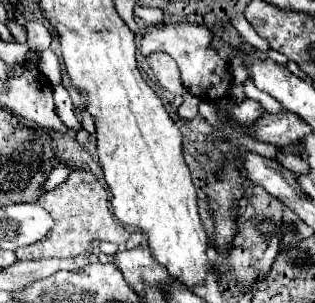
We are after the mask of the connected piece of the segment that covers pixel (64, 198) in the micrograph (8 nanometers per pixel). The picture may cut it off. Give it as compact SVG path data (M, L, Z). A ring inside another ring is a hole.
M75 170L71 172L71 176L59 184L53 192L47 192L39 198L39 204L51 214L51 218L55 220L55 226L51 228L51 232L35 242L33 246L25 246L25 248L17 248L17 258L19 260L37 260L37 258L73 258L79 256L81 252L87 250L87 246L95 240L101 242L113 242L117 246L125 244L131 236L129 230L125 230L123 224L119 224L119 220L115 220L115 216L109 210L109 192L105 190L103 184L99 184L99 180L85 170Z

